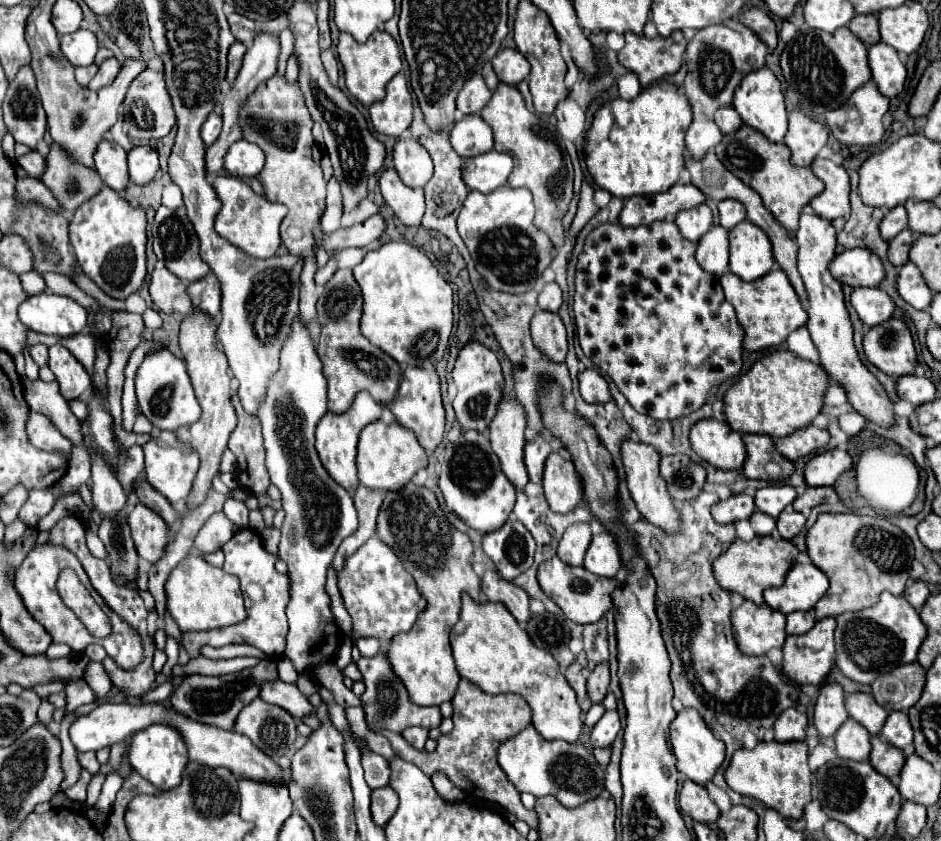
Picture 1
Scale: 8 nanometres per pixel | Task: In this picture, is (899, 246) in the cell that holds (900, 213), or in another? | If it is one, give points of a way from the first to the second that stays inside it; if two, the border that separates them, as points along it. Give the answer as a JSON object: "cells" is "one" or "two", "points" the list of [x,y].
{"cells":"two","points":[[889,241],[895,238],[895,236],[897,236],[897,234],[899,234],[901,230],[904,230],[908,227]]}

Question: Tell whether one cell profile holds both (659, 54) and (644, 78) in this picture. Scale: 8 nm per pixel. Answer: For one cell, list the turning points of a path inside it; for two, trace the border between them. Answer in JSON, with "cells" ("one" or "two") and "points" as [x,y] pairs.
{"cells":"one","points":[[654,68]]}

